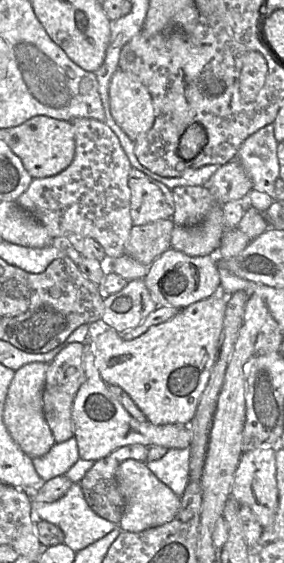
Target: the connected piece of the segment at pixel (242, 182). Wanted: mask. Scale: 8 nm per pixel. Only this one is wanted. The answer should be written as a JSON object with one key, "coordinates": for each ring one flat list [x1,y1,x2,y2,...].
{"coordinates":[[237,159,219,166,204,184,220,204,241,201,252,189,252,182]]}

